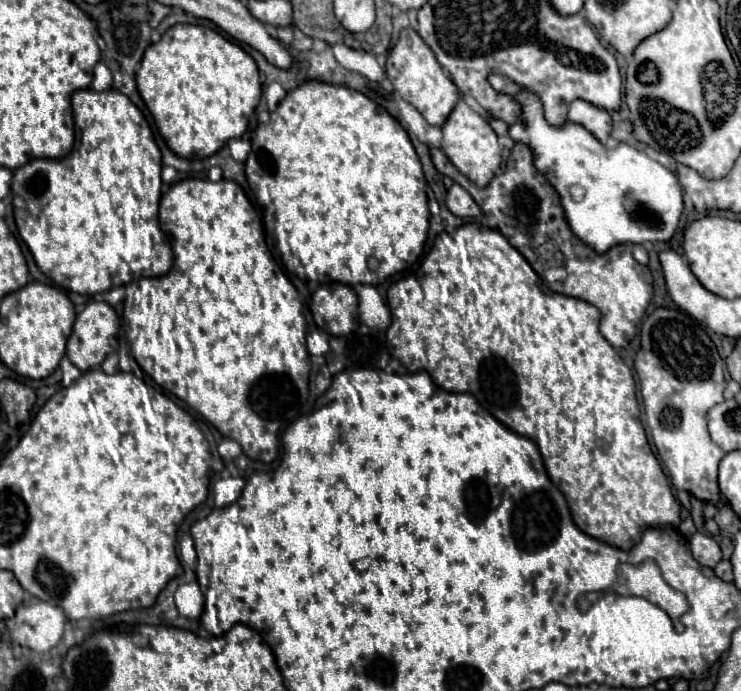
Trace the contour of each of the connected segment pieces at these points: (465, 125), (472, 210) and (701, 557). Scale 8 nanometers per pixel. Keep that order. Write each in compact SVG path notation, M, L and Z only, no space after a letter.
M458 100L452 114L448 116L446 124L442 126L442 152L450 158L450 162L472 182L476 182L480 188L488 184L488 180L494 176L494 170L502 162L502 146L498 142L496 132L488 124L484 116L480 116L476 110L472 110L464 100Z
M454 184L450 190L448 190L448 198L446 198L446 206L452 214L456 216L462 216L462 218L474 218L478 216L482 210L478 208L478 204L472 200L472 196L460 186L460 184Z
M696 532L690 540L690 548L692 548L692 556L696 558L696 562L700 562L706 568L714 568L722 560L720 546L710 534Z

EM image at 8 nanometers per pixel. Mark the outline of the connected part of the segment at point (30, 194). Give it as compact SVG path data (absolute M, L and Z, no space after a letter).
M92 88L76 90L72 94L72 110L74 110L74 130L76 130L76 142L74 142L72 152L64 158L34 158L28 164L14 170L12 196L14 196L14 218L16 218L18 234L28 244L38 268L48 278L52 278L58 286L78 292L78 294L98 294L98 292L106 292L114 286L124 286L136 278L164 276L172 268L174 256L172 256L170 242L164 238L164 232L160 230L160 224L158 224L158 202L160 202L160 186L162 186L162 180L160 180L162 156L160 156L160 150L154 142L154 134L152 134L150 124L146 122L144 114L132 104L132 100L118 90L104 90L104 92L96 92Z

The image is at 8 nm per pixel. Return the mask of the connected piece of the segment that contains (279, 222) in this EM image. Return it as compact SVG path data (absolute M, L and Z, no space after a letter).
M318 80L290 90L270 120L256 128L246 176L264 209L266 243L273 239L287 272L302 280L378 286L388 276L408 270L424 250L430 210L418 154L400 122L358 90Z

